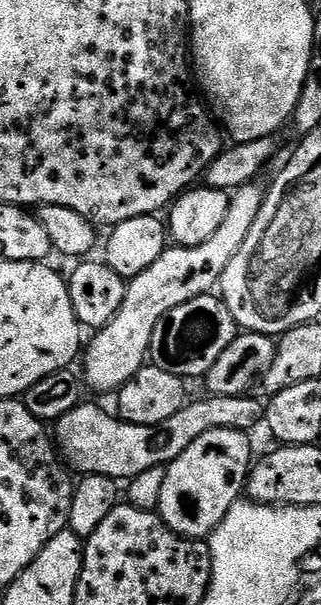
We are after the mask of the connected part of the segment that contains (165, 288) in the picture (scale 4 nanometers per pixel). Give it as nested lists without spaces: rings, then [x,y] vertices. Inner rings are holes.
[[[260,183],[244,185],[241,189],[235,190],[228,203],[226,219],[222,219],[222,227],[218,227],[218,231],[214,231],[214,235],[210,235],[210,239],[206,239],[206,243],[189,249],[165,248],[163,255],[154,259],[154,263],[150,263],[150,267],[146,267],[146,271],[142,271],[127,282],[128,290],[122,299],[122,307],[116,312],[114,319],[110,319],[108,325],[104,325],[98,330],[93,336],[96,338],[89,345],[87,342],[86,348],[83,350],[84,373],[82,372],[82,377],[87,388],[89,385],[90,388],[97,389],[100,393],[115,394],[119,391],[139,369],[144,368],[148,357],[148,348],[152,342],[152,332],[158,322],[174,307],[195,297],[200,297],[203,293],[212,293],[219,286],[220,276],[226,271],[230,259],[234,259],[238,247],[242,247],[242,243],[246,243],[246,235],[250,235],[250,227],[254,227],[254,219],[258,219],[258,211],[264,202],[265,192],[265,186],[263,184],[260,186]]]

